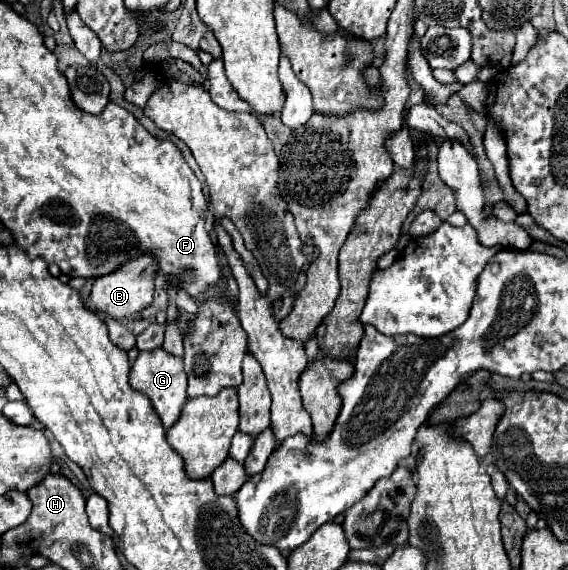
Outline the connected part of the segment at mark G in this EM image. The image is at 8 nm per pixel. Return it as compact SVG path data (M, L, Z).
M155 349L155 351L141 351L137 361L131 367L131 375L129 375L129 385L147 395L153 409L157 411L157 415L163 421L163 427L169 429L173 423L177 423L181 409L187 401L187 375L183 371L183 361L165 353L163 349Z

